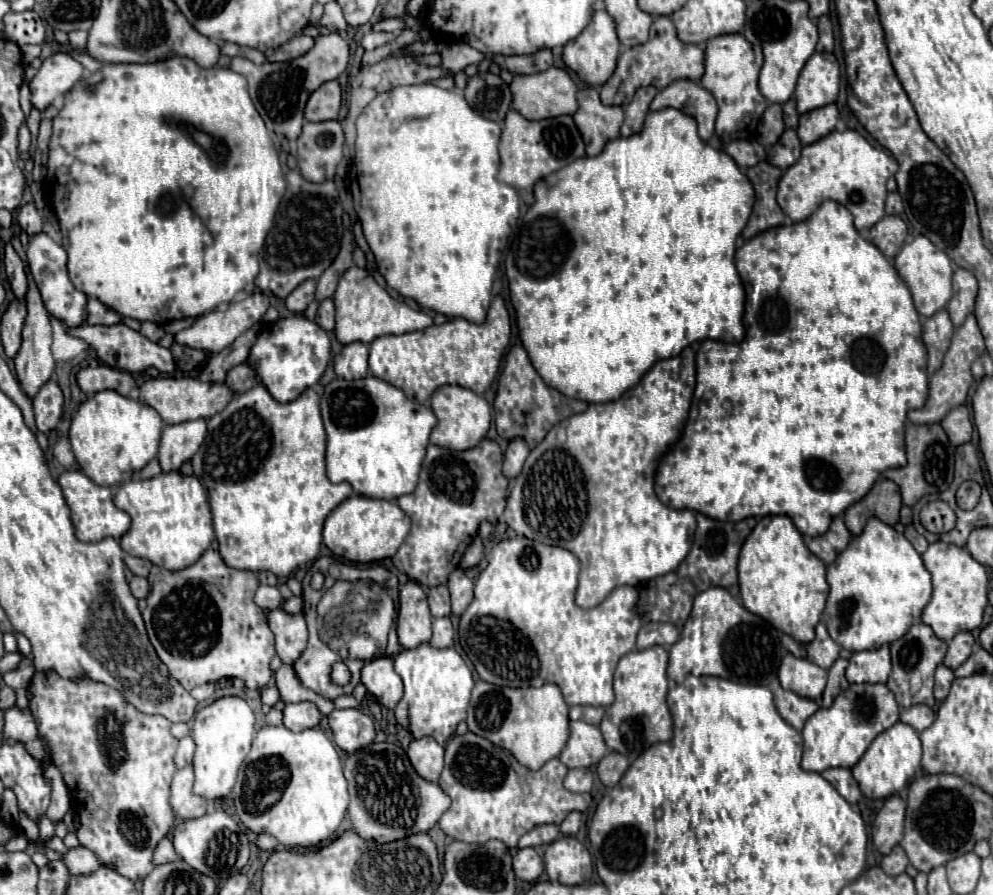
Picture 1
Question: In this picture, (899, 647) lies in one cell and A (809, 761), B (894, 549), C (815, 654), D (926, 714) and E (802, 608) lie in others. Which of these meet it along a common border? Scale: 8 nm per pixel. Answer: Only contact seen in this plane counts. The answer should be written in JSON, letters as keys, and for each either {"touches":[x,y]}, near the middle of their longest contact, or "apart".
{"A":{"touches":[894,695]},"B":{"touches":[905,633]},"C":"apart","D":{"touches":[915,705]},"E":"apart"}

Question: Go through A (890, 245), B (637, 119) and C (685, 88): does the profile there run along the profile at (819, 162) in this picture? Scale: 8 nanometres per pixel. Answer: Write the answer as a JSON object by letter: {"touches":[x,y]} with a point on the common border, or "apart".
{"A":{"touches":[875,223]},"B":"apart","C":"apart"}

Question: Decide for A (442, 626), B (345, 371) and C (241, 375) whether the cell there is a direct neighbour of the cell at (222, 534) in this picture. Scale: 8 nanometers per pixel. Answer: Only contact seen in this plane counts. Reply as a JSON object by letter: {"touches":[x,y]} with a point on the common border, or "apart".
{"A":"apart","B":"apart","C":{"touches":[248,388]}}

